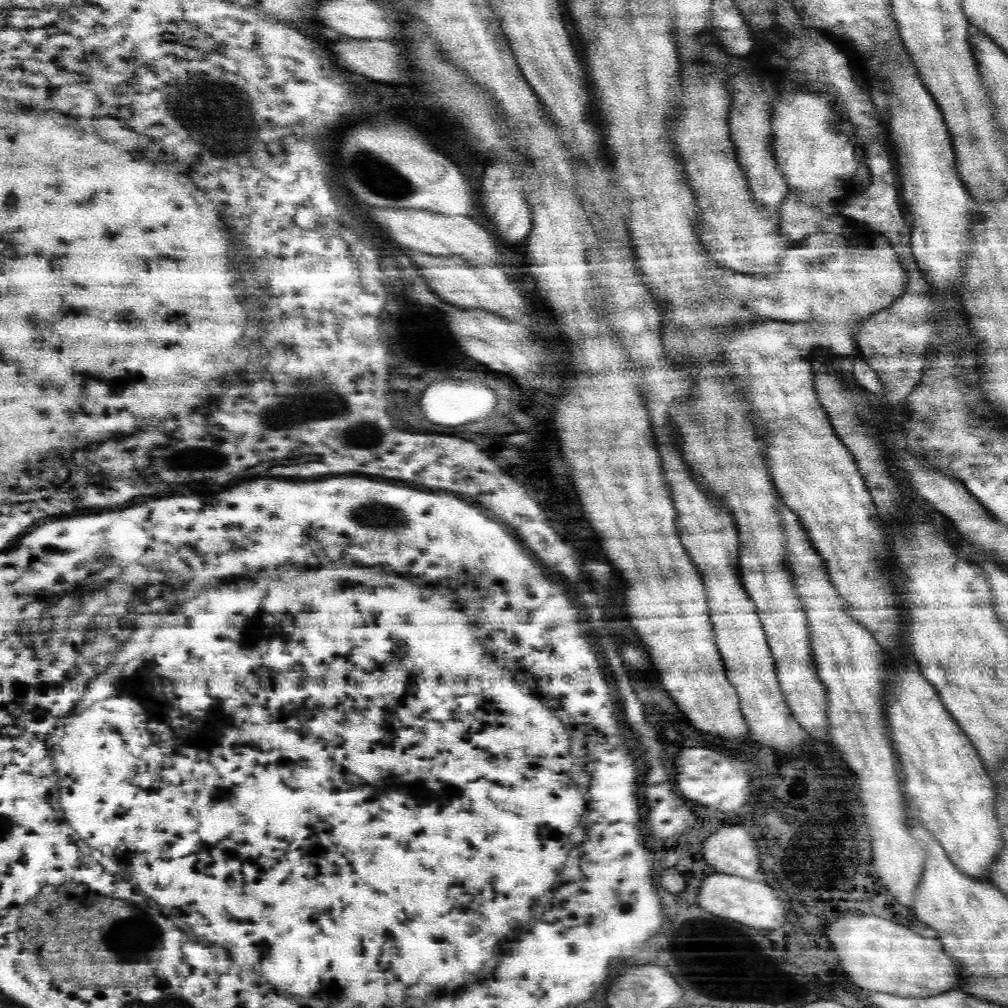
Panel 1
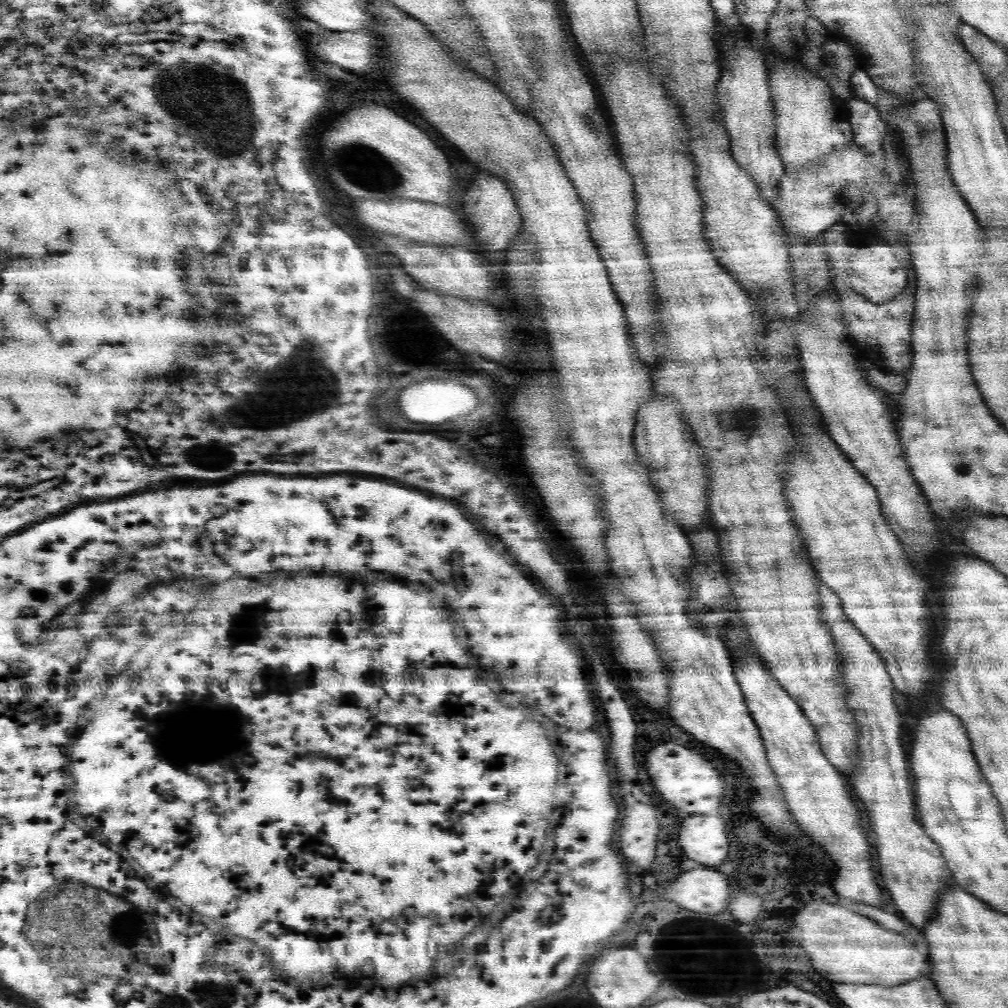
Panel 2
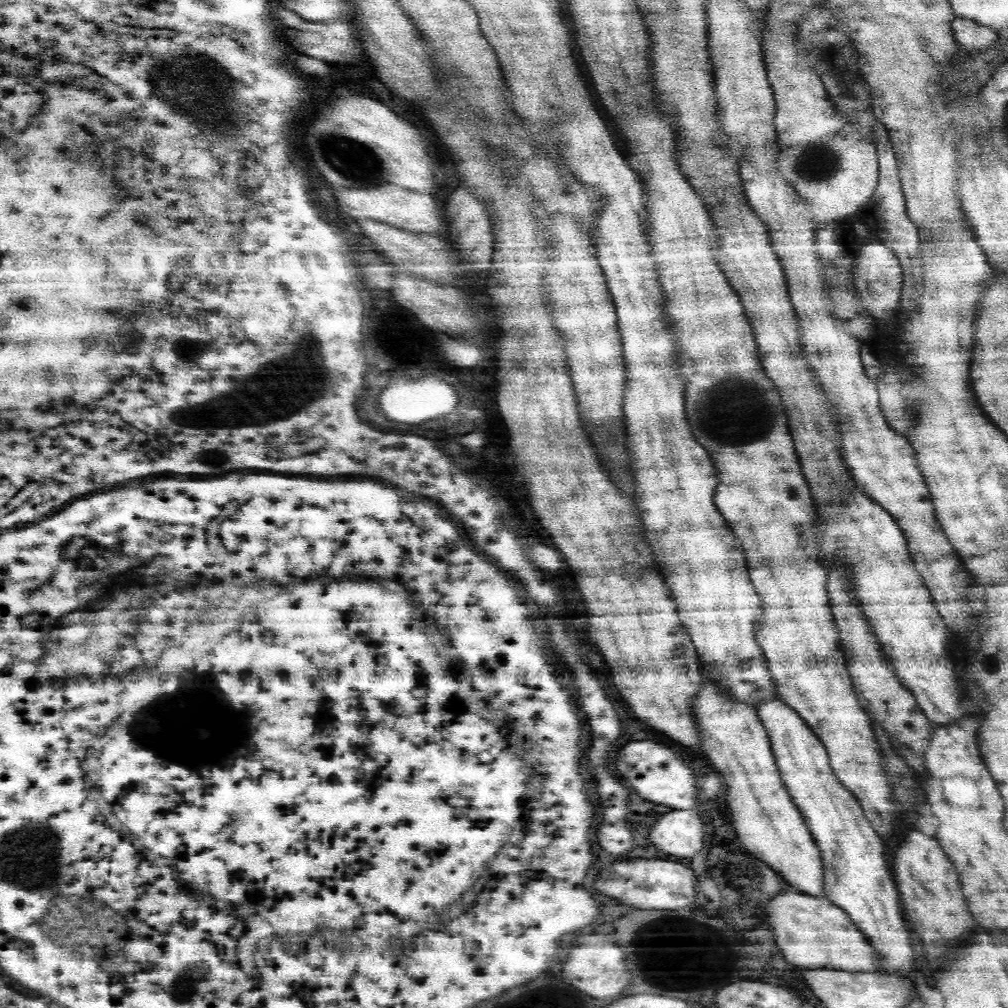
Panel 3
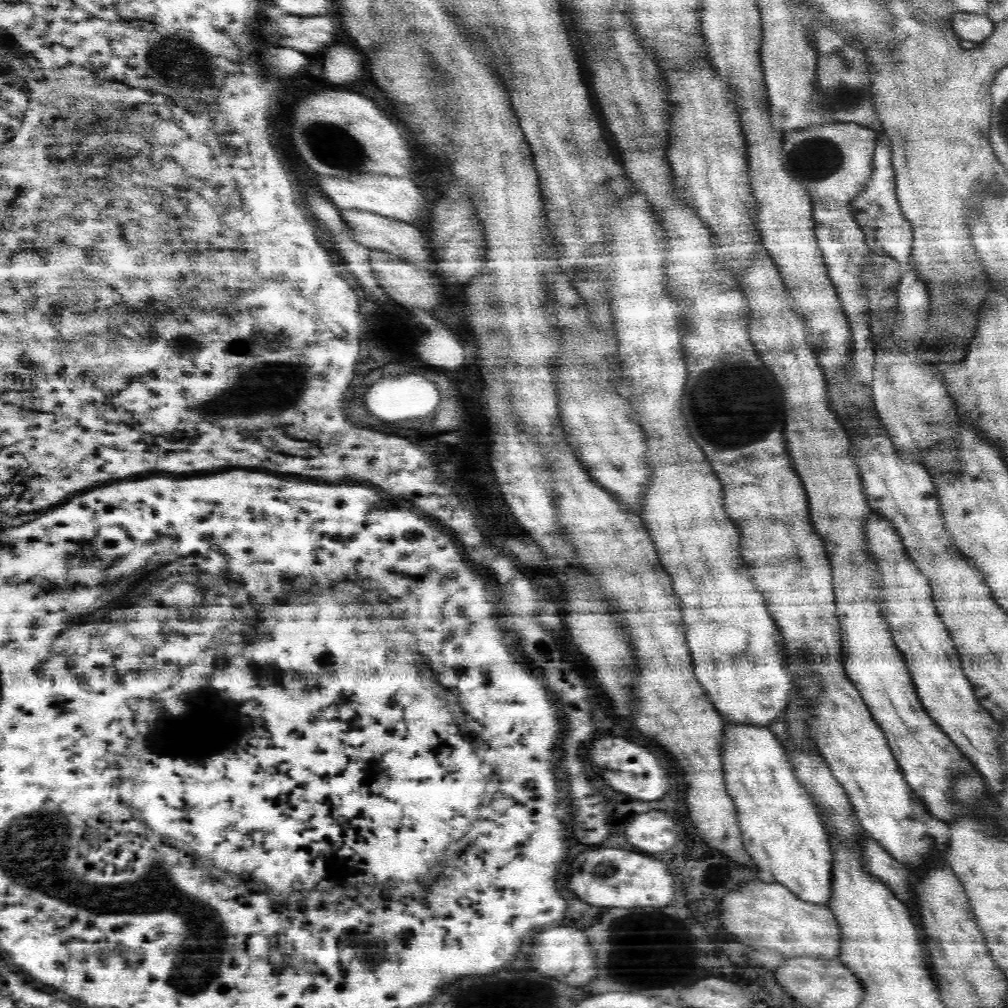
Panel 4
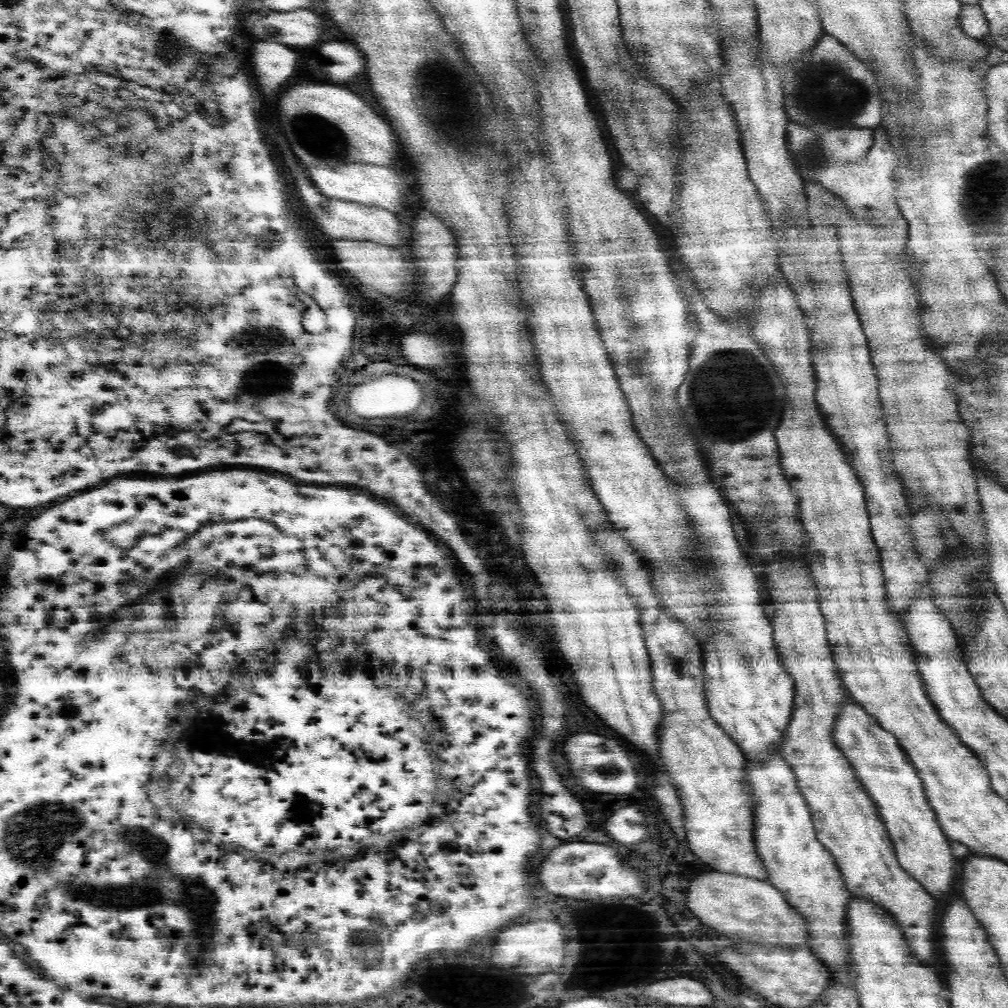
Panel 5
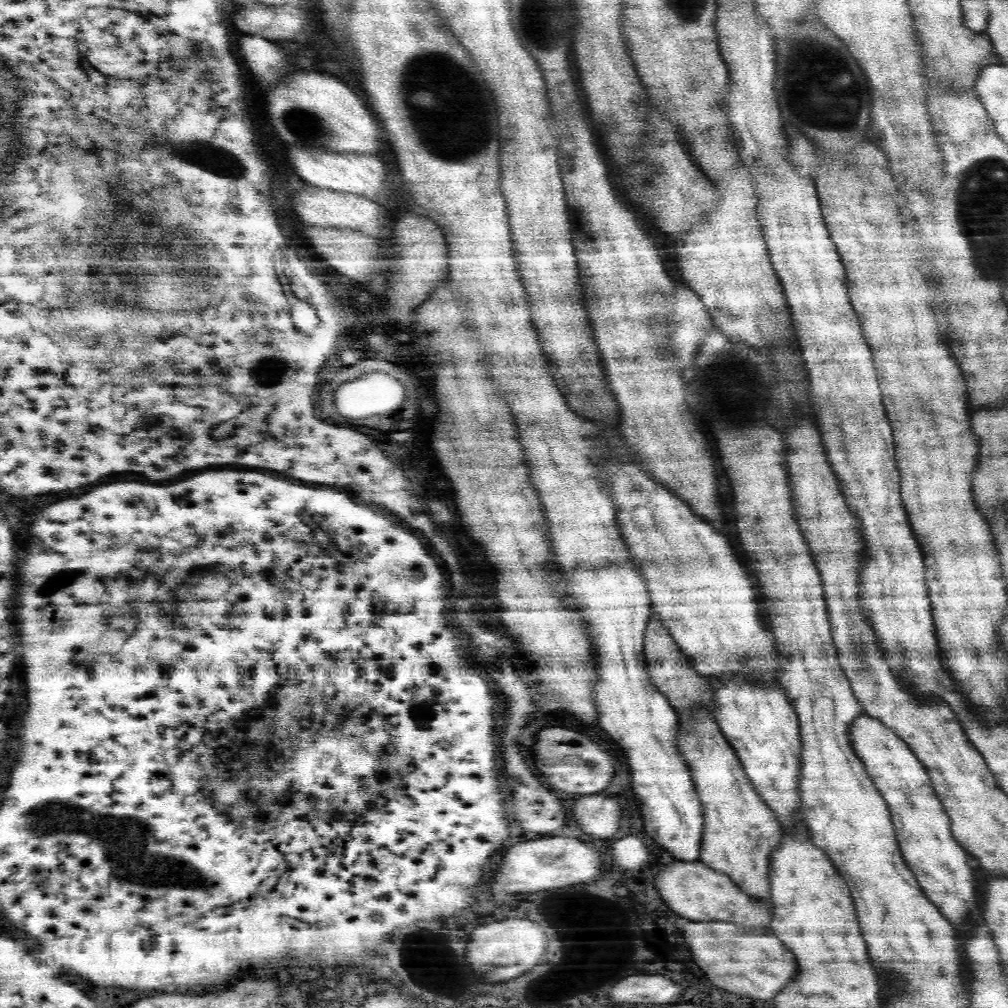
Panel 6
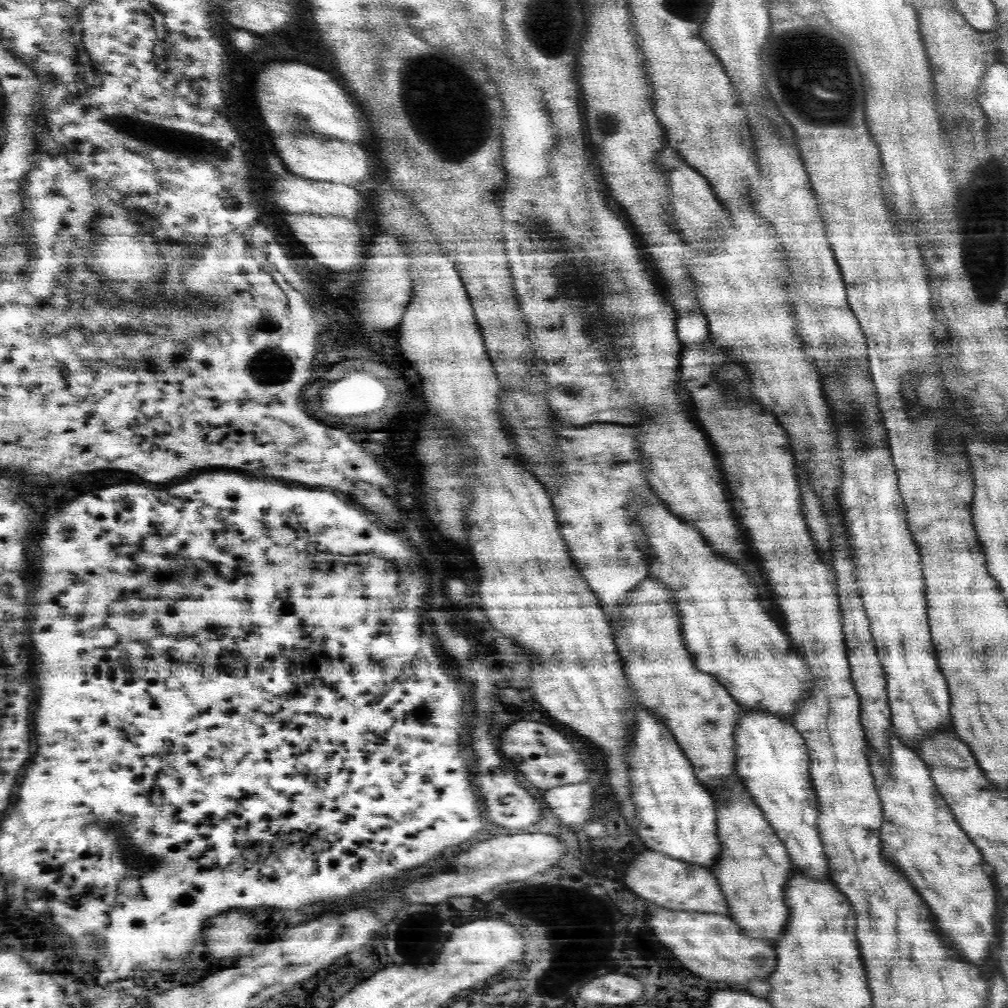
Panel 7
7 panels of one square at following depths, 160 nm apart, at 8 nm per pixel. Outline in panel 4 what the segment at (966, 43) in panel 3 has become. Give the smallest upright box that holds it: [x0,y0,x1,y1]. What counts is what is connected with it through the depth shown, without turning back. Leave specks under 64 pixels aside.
[950,11,995,43]

